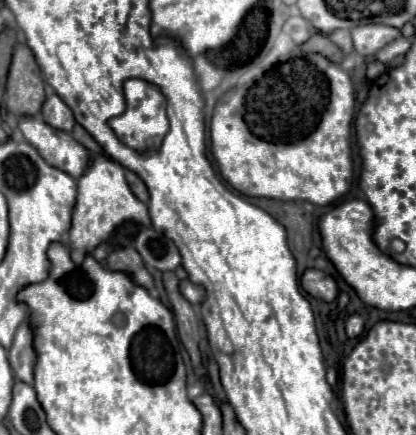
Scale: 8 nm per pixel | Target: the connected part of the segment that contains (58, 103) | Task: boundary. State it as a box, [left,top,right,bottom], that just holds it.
[42,94,76,132]

